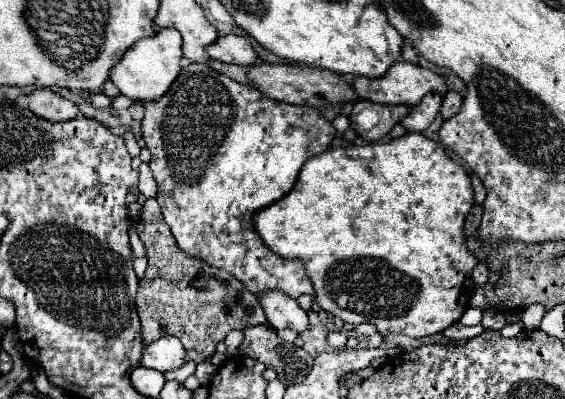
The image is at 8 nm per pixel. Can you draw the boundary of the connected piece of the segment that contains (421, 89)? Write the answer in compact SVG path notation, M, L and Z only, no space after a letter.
M398 61L394 63L388 73L380 79L368 79L368 77L358 77L354 81L354 91L358 95L362 95L362 99L368 99L372 103L380 103L380 105L416 105L422 101L422 97L426 93L438 93L438 95L446 95L448 93L448 87L444 83L444 79L430 71L430 69L424 69L420 65L412 65L412 63L406 63L406 61Z

